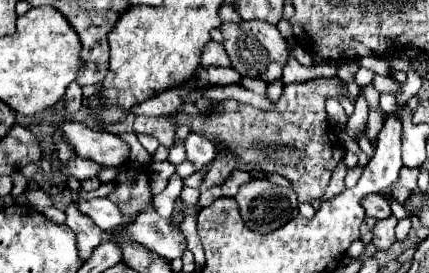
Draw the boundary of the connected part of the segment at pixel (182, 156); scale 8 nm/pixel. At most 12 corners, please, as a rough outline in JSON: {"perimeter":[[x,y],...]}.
{"perimeter":[[176,142],[167,160],[179,165],[187,159],[183,142]]}

